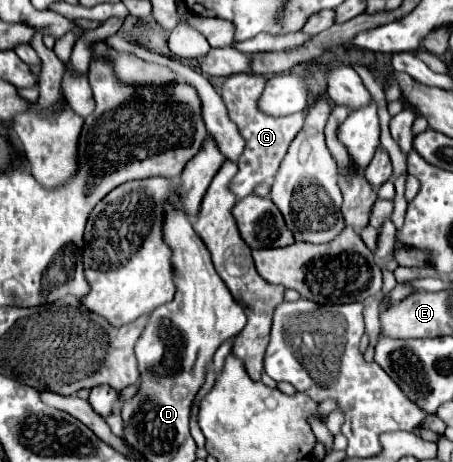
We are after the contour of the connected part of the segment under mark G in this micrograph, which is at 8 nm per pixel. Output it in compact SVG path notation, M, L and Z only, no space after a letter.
M239 73L239 75L227 77L223 83L223 91L221 91L221 97L227 107L227 115L237 125L241 137L245 139L245 149L243 149L241 157L237 159L239 171L229 183L229 189L233 191L233 195L237 199L251 195L257 183L263 183L263 181L271 183L273 181L273 177L277 175L279 163L283 161L293 137L301 131L301 125L305 121L305 113L295 113L295 115L287 115L287 117L265 117L257 109L257 97L261 95L265 81L267 79L261 75Z

